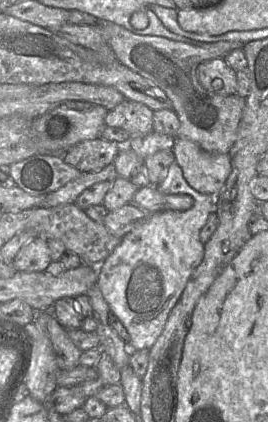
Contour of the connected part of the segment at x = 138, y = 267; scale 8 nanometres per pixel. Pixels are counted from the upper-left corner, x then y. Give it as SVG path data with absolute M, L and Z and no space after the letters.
M172 163L169 167L168 174L166 178L155 186L160 192L165 194L187 194L190 195L194 199L193 206L185 211L175 211L175 210L164 210L158 211L150 214L145 220L138 223L130 232L125 234L122 237L121 243L114 249L114 251L103 261L103 263L98 267L98 280L97 285L107 302L111 313L113 313L124 325L126 330L130 335L130 340L128 342L128 346L131 351L140 350L140 349L150 349L157 338L162 333L168 316L175 306L175 304L180 299L182 292L184 291L186 284L192 275L193 271L199 266L204 257L204 244L200 241L200 231L207 222L210 213L214 210L214 200L216 196L211 196L208 194L202 194L192 188L186 179L184 178L182 168L176 163Z

